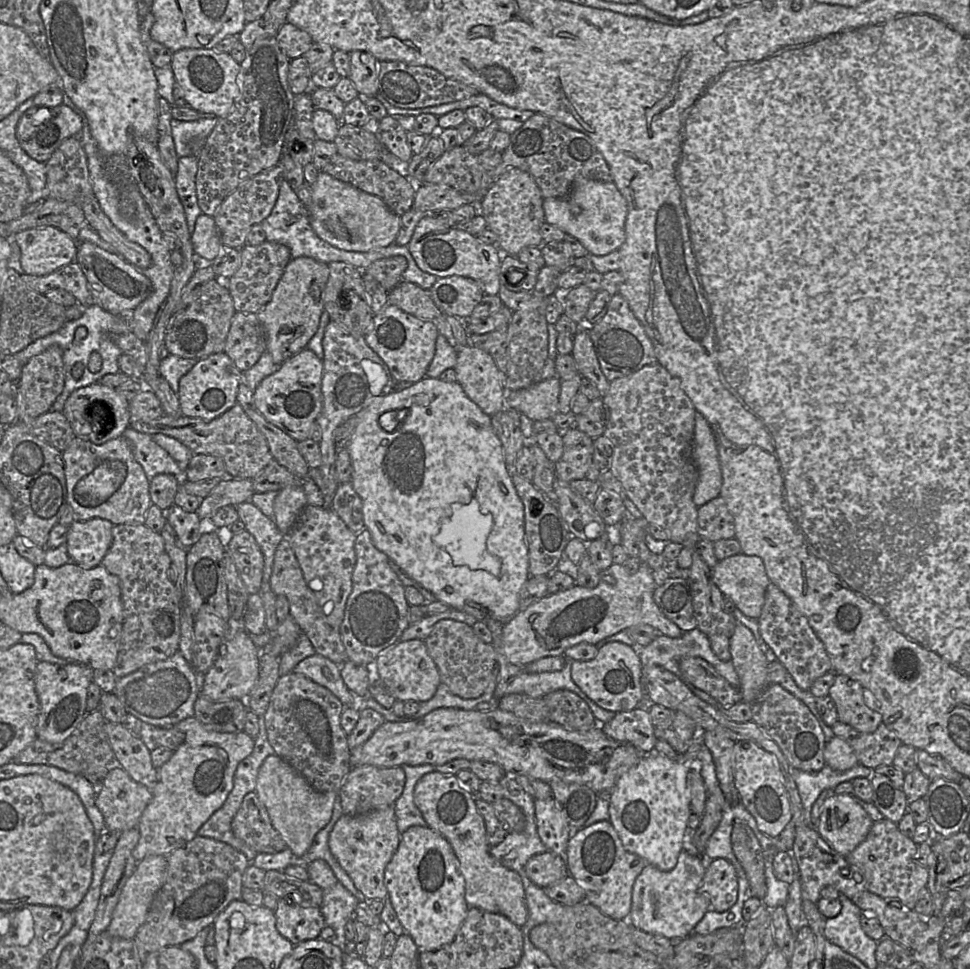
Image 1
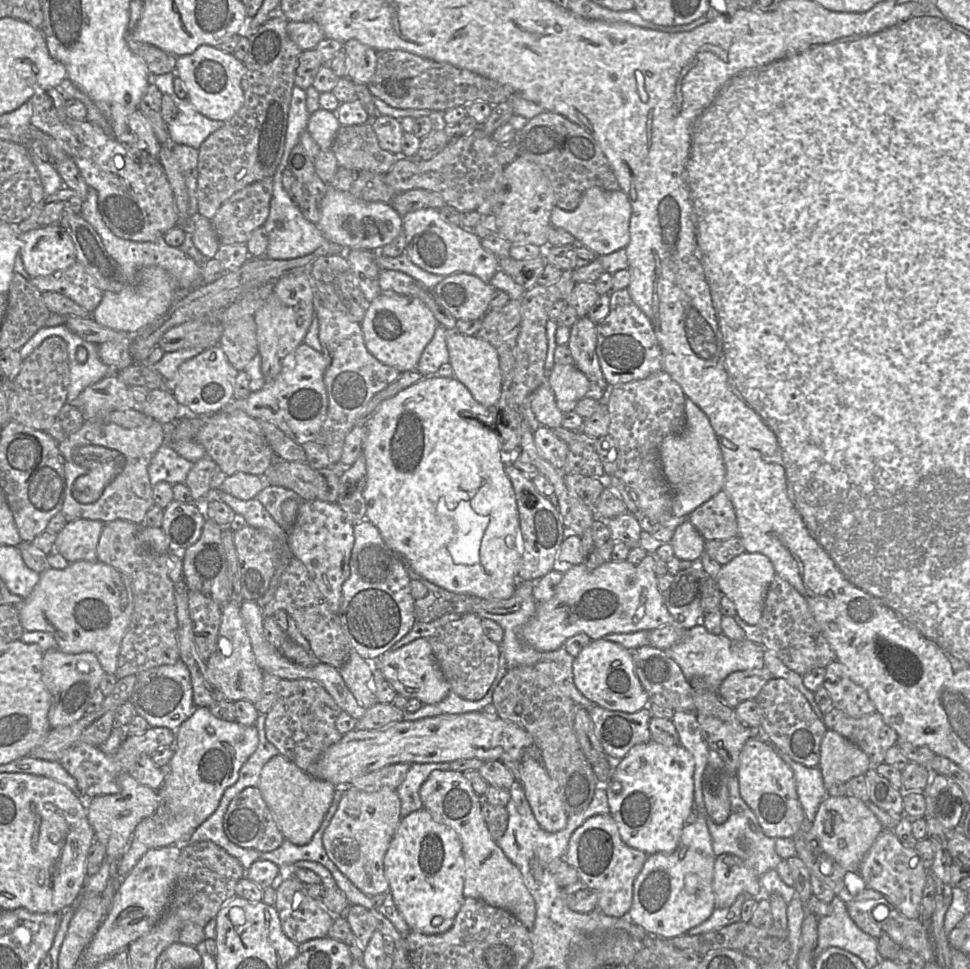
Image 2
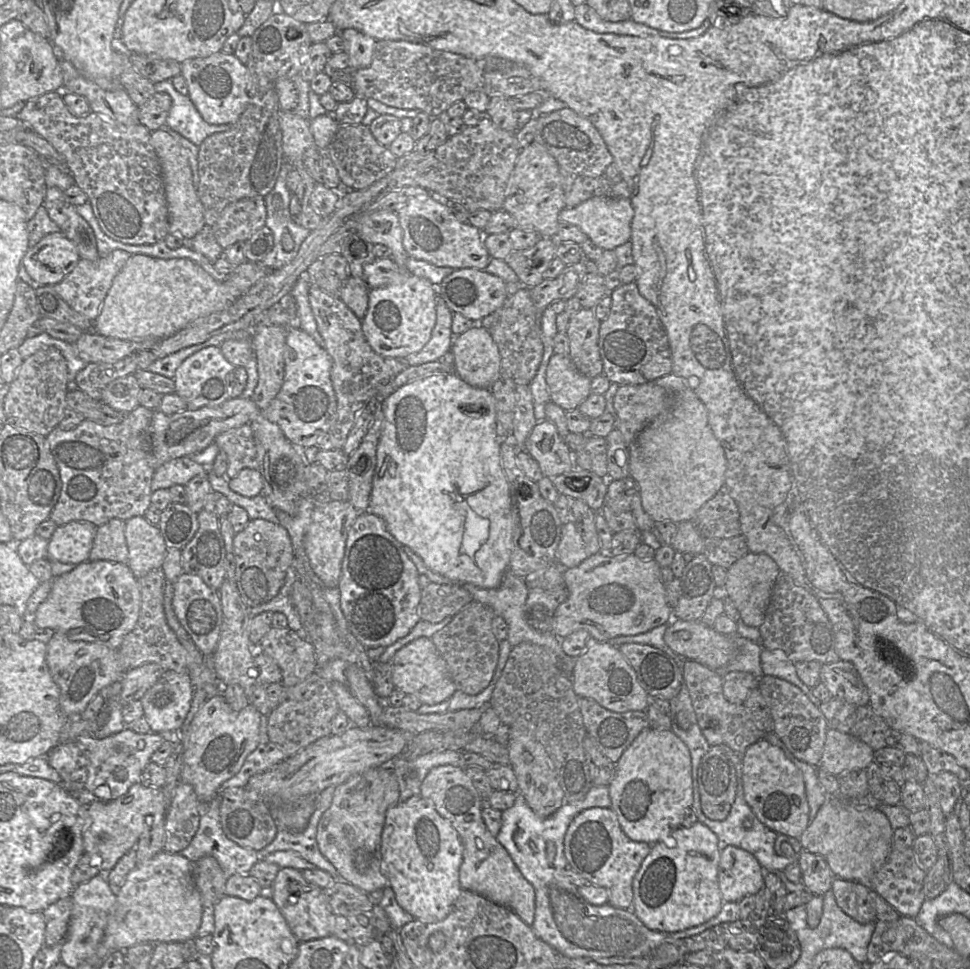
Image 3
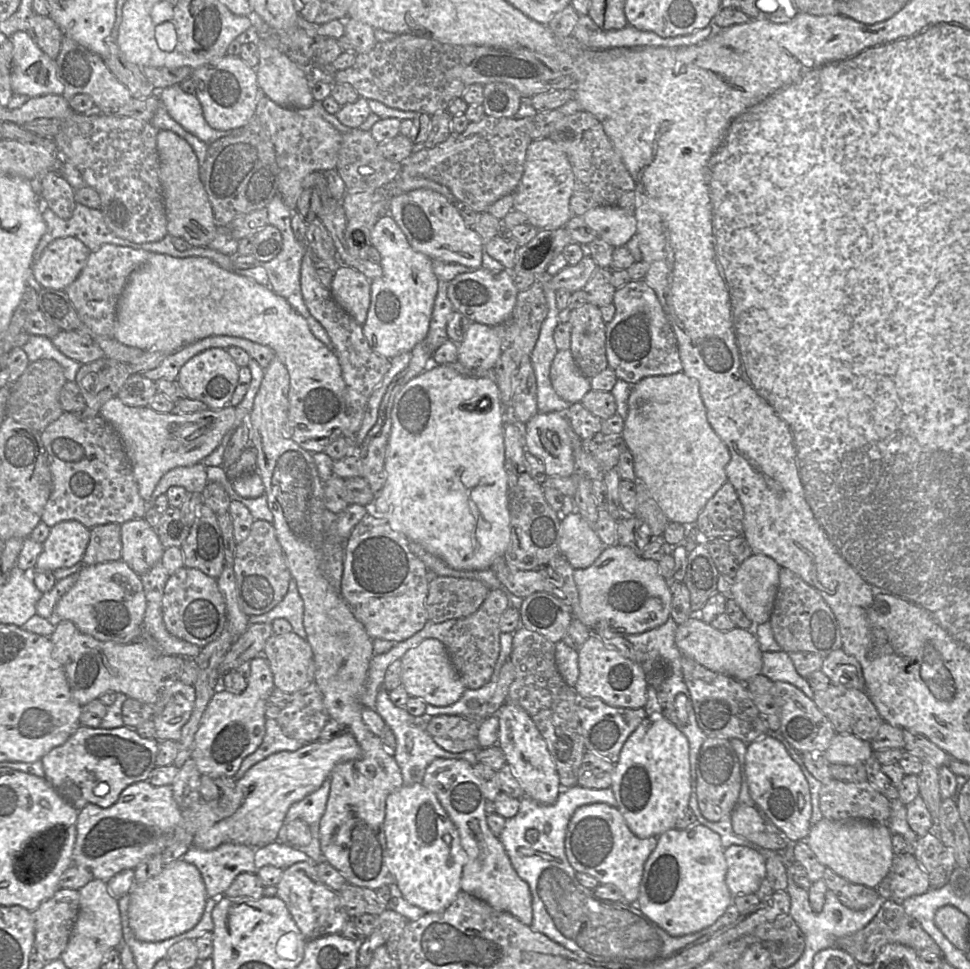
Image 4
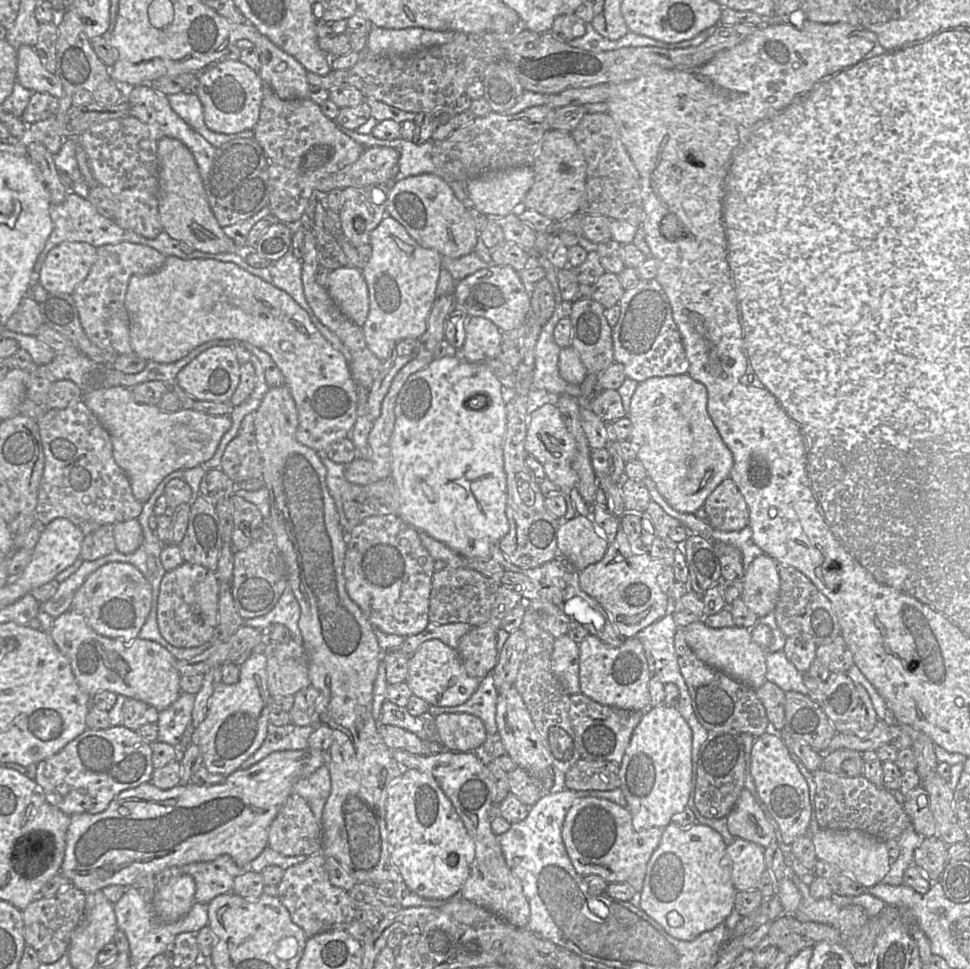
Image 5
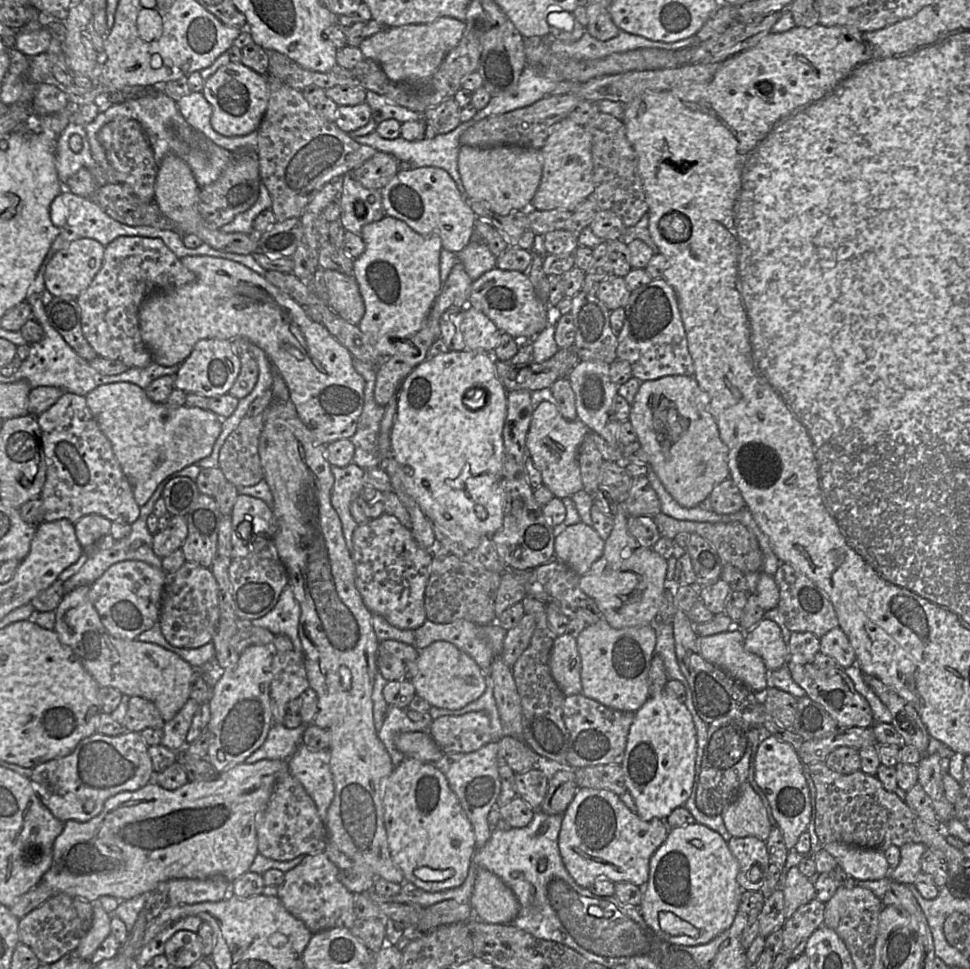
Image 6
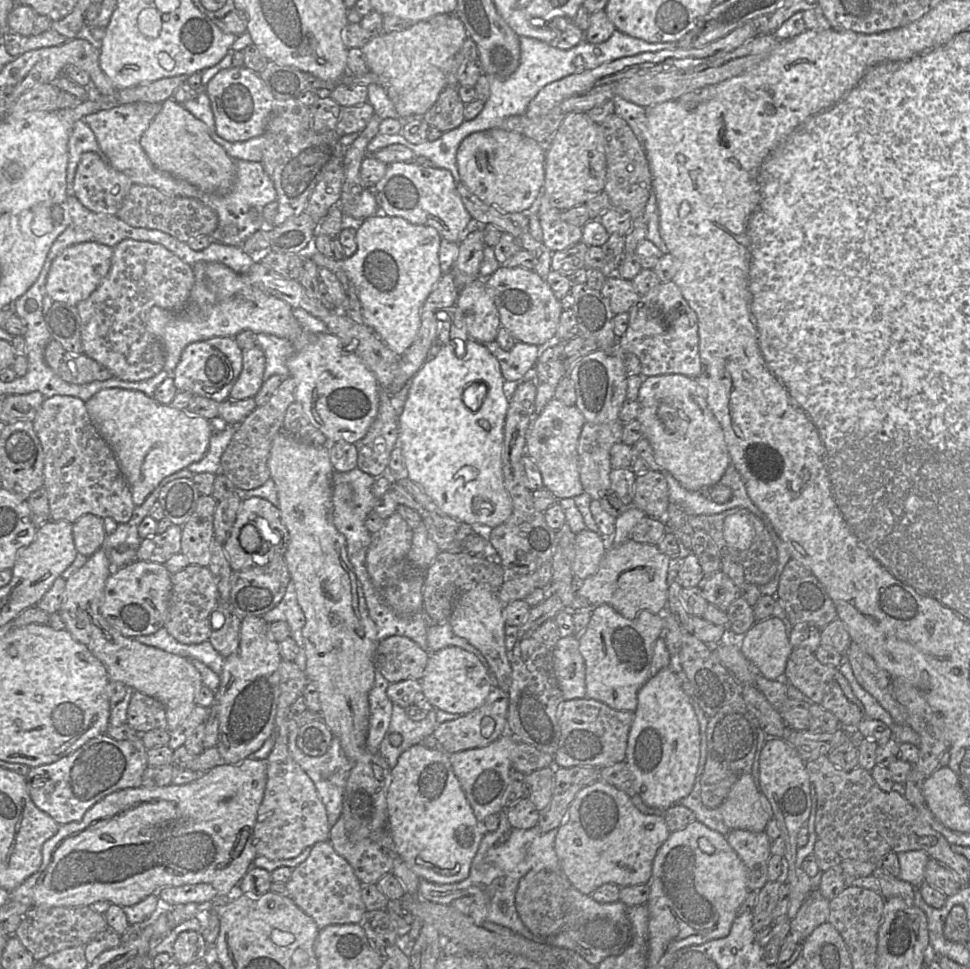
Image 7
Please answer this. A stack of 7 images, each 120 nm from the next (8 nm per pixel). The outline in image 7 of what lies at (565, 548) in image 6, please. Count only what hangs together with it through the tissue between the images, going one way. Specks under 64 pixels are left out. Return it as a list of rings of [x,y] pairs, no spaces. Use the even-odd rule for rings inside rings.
[[[587,528],[577,533],[575,558],[571,567],[574,576],[584,580],[595,574],[606,550],[611,546],[611,539],[605,539]]]

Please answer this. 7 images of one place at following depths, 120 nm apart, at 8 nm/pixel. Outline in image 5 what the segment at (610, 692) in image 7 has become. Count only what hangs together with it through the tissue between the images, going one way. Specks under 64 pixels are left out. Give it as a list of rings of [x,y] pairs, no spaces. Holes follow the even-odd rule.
[[[589,633],[579,643],[580,690],[595,702],[625,710],[645,711],[651,706],[650,678],[643,646],[636,637],[625,638],[622,645],[613,647]]]

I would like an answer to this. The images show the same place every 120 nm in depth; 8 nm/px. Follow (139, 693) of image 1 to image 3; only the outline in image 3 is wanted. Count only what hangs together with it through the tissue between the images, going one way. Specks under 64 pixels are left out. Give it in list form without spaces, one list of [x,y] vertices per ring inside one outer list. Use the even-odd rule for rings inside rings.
[[[166,670],[140,699],[151,732],[179,733],[190,711],[193,686],[187,672]]]

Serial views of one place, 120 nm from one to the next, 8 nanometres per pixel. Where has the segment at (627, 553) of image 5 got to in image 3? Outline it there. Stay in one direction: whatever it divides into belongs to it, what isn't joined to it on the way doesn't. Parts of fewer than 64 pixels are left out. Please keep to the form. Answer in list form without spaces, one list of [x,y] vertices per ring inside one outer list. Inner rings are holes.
[[[598,552],[573,568],[566,568],[563,577],[567,599],[555,610],[551,631],[559,638],[584,629],[598,641],[617,636],[632,636],[665,624],[673,617],[655,559],[642,560],[634,554],[613,556]]]

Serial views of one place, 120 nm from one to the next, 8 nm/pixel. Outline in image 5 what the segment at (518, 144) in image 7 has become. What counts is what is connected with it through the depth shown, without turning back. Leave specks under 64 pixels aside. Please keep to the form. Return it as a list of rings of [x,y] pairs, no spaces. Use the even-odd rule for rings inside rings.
[[[531,166],[488,173],[469,180],[468,196],[474,207],[485,215],[503,217],[512,212],[534,184],[535,173]]]

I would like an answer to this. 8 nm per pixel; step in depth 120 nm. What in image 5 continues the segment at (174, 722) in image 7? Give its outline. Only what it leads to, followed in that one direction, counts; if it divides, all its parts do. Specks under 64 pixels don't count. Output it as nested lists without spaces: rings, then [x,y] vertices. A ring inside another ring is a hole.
[[[72,610],[54,619],[49,634],[61,653],[68,658],[78,685],[91,697],[100,691],[111,691],[143,701],[160,712],[175,702],[182,693],[177,660],[157,642],[135,638],[130,643],[125,643],[102,636]]]

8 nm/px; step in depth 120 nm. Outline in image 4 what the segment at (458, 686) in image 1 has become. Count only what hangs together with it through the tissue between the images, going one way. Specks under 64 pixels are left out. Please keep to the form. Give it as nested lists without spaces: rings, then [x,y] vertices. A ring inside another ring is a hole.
[[[503,587],[490,590],[476,612],[457,619],[448,631],[443,644],[466,688],[478,689],[491,679],[500,653],[500,618],[509,606],[510,596]]]

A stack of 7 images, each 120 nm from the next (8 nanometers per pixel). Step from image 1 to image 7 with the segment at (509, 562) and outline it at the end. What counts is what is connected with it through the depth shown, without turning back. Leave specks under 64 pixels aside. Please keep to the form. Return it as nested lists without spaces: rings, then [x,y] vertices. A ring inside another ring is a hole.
[[[468,339],[466,342],[466,352],[462,357],[455,354],[453,345],[444,344],[435,357],[429,357],[421,366],[417,373],[411,379],[411,385],[408,396],[401,415],[398,418],[398,440],[397,446],[400,447],[405,466],[408,472],[408,478],[420,484],[430,498],[440,507],[440,509],[448,516],[469,524],[471,527],[481,527],[482,532],[491,530],[498,525],[504,523],[512,513],[512,501],[504,485],[504,474],[502,471],[502,451],[504,447],[504,426],[506,415],[509,407],[509,386],[502,375],[500,364],[497,358],[488,350],[486,345]],[[475,383],[483,383],[486,385],[486,397],[477,410],[469,408],[463,400],[464,390]]]

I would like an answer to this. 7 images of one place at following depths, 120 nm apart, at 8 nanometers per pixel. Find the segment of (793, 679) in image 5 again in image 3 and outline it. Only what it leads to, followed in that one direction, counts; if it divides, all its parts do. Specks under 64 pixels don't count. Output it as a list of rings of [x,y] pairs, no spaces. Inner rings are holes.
[[[763,648],[761,651],[761,667],[764,675],[782,678],[794,684],[814,705],[819,707],[821,702],[812,694],[811,688],[799,679],[794,663],[782,650]]]

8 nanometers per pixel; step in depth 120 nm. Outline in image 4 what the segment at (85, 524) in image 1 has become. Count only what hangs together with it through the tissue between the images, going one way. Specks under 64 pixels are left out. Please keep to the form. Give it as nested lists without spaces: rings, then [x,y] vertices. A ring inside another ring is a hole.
[[[75,520],[52,526],[47,539],[42,543],[43,549],[34,569],[53,572],[81,563],[89,543],[90,530]]]

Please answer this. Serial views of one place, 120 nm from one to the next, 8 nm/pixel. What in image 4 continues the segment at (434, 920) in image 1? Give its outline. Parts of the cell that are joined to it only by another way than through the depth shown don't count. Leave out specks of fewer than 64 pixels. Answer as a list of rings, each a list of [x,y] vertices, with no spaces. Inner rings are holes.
[[[422,783],[403,785],[390,793],[386,799],[384,833],[387,843],[387,866],[393,873],[395,883],[403,898],[426,913],[442,912],[450,906],[461,891],[461,876],[463,867],[467,862],[467,854],[462,847],[456,826],[436,795]],[[446,834],[449,834],[452,838],[450,844],[447,844],[444,840]],[[450,858],[453,860],[453,864],[449,866],[447,861]]]

